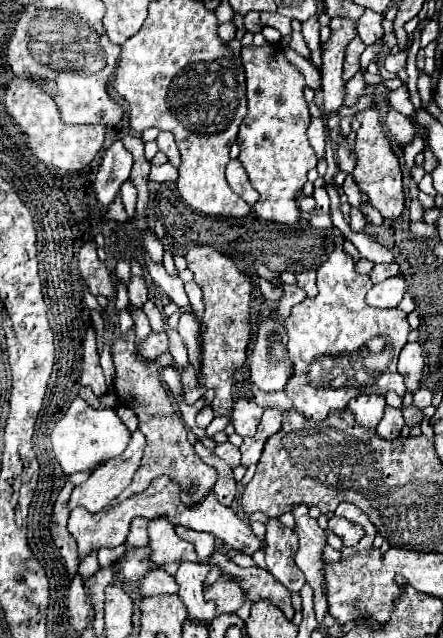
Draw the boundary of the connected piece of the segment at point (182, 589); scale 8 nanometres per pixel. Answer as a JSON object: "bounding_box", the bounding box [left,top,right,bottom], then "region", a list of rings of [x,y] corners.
{"bounding_box":[176,562,216,620],"region":[[[182,562],[176,572],[176,584],[178,584],[178,596],[186,604],[192,618],[200,620],[214,620],[216,608],[214,604],[208,604],[202,596],[202,580],[210,572],[208,564],[194,564],[194,562]]]}

